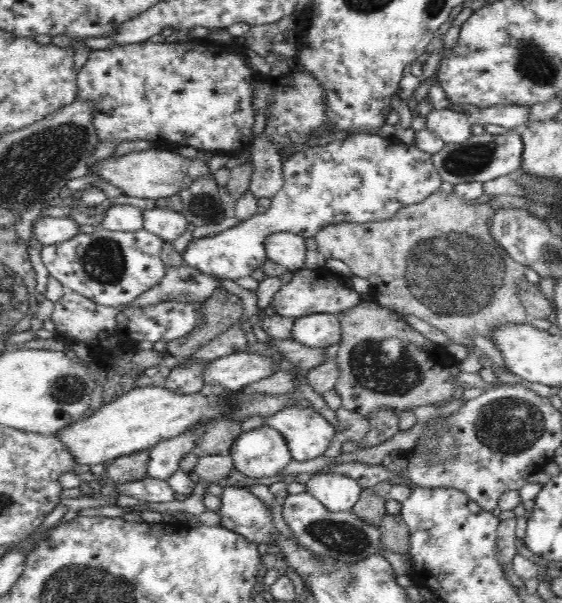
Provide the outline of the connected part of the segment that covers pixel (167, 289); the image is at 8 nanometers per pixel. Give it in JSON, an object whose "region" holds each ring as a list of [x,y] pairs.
{"region":[[[188,264],[168,267],[158,286],[143,292],[137,299],[128,303],[127,307],[148,306],[172,299],[204,304],[205,300],[219,288],[220,285],[214,276],[204,274]]]}

